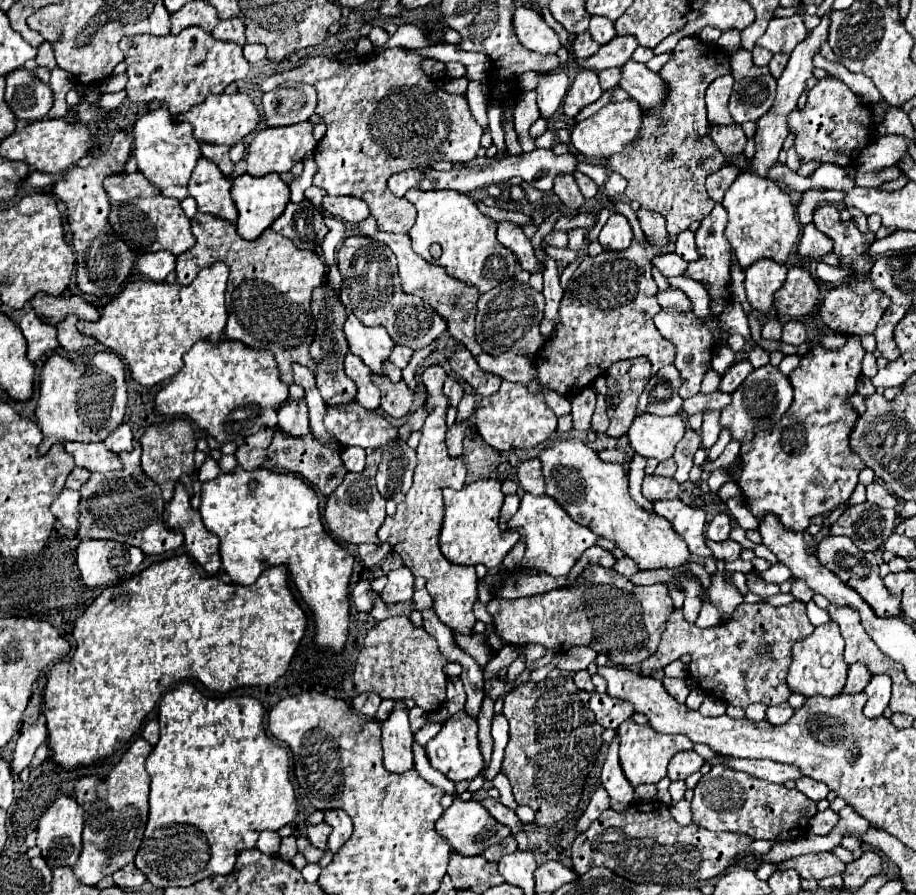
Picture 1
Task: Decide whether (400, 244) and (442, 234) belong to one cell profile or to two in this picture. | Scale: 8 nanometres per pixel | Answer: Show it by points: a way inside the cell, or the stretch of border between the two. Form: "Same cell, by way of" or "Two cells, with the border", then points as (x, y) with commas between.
Two cells, with the border (408, 233), (413, 250), (419, 256), (433, 264), (444, 266), (451, 276), (462, 280), (464, 283), (476, 286), (480, 294)

